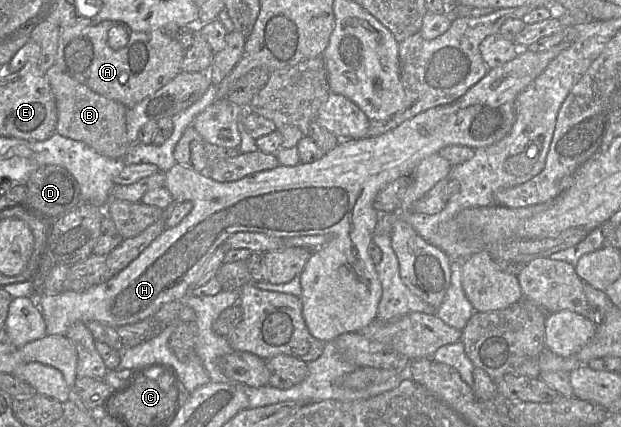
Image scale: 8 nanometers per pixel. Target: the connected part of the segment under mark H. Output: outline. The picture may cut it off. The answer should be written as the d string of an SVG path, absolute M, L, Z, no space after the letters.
M564 39L560 44L544 52L534 53L522 49L513 60L488 70L479 82L452 104L421 112L380 136L341 140L334 149L311 163L299 163L292 167L278 165L272 170L257 172L227 183L216 182L207 172L196 172L176 163L165 173L165 187L177 204L192 202L192 210L179 224L165 228L135 260L107 282L80 293L62 291L57 295L39 295L36 303L44 317L47 335L65 335L68 328L77 321L98 321L112 327L133 324L153 315L166 303L183 300L188 295L194 278L211 255L229 237L240 232L262 233L280 239L327 236L324 246L311 253L299 274L301 285L299 299L302 303L303 317L310 334L323 343L333 341L343 334L359 332L375 321L382 293L376 266L367 252L380 217L373 208L377 194L395 180L409 176L421 160L438 153L446 146L463 145L475 150L490 146L504 138L515 122L514 104L518 94L568 46L569 41Z

